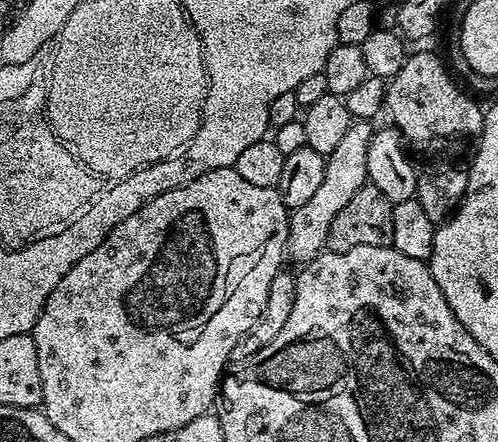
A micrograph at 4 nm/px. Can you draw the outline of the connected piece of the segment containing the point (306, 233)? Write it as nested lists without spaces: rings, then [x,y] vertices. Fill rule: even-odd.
[[[351,122],[347,134],[343,136],[343,141],[339,142],[339,146],[334,151],[327,154],[323,182],[303,207],[296,208],[290,213],[289,233],[286,240],[287,256],[290,259],[300,259],[301,264],[306,264],[323,252],[328,228],[331,227],[333,219],[344,209],[349,199],[356,195],[356,191],[367,184],[367,159],[373,130],[369,122]]]

